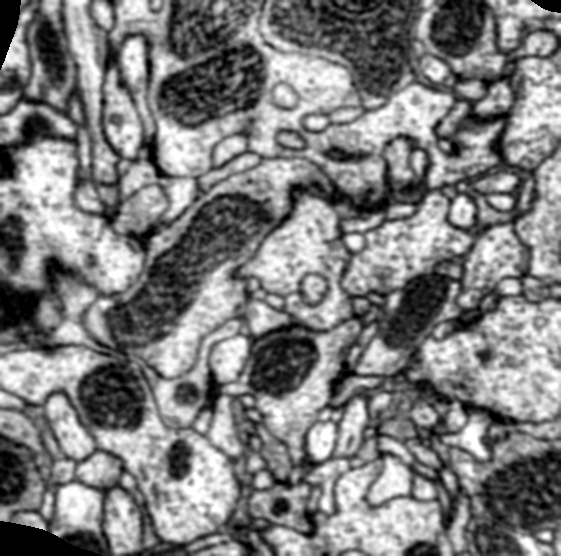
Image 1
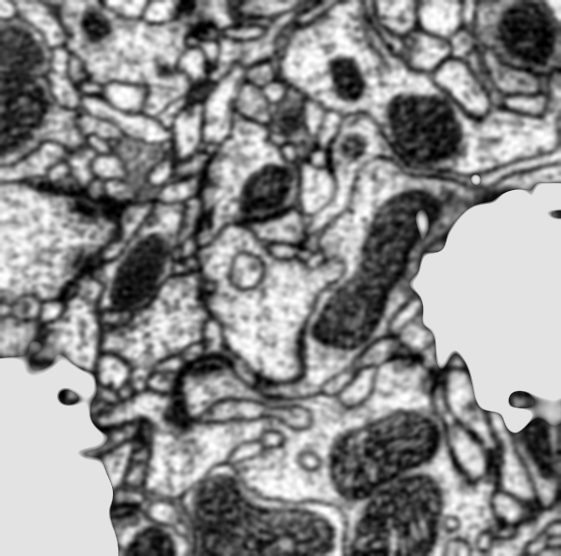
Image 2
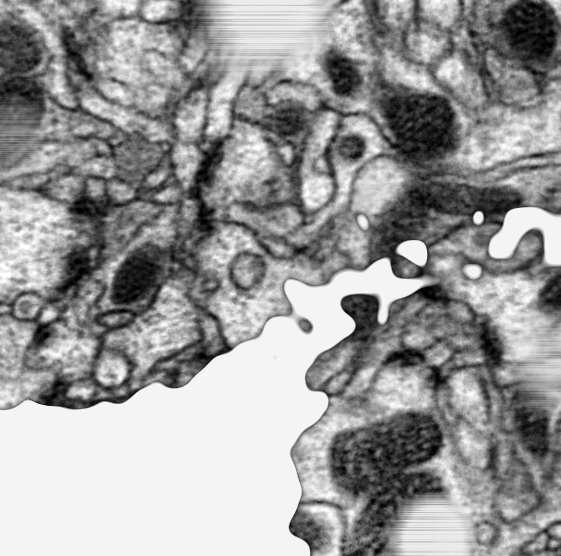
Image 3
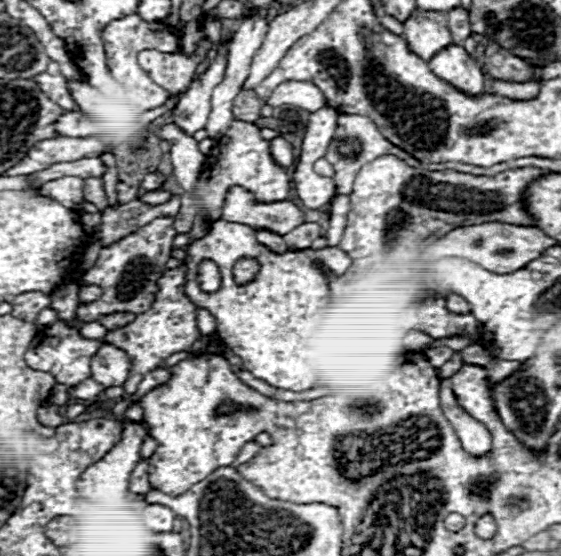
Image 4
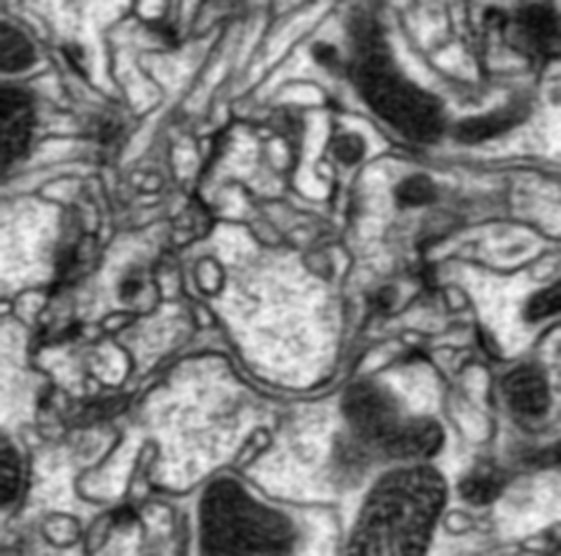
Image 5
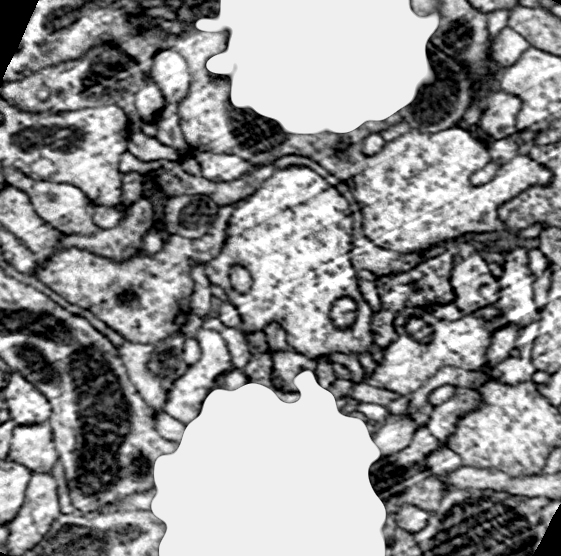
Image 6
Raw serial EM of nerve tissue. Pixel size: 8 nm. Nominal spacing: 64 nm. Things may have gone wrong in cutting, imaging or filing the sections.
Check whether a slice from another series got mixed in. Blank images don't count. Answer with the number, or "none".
none

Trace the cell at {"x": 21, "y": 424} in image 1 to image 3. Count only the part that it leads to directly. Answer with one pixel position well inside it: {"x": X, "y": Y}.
{"x": 505, "y": 73}

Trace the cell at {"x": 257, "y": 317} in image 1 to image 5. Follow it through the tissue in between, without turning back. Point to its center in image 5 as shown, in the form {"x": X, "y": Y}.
{"x": 233, "y": 204}

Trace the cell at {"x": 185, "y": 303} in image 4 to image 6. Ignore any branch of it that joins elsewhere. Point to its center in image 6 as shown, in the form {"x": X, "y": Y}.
{"x": 428, "y": 282}

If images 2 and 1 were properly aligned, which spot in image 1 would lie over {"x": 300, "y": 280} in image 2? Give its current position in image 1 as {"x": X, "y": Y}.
{"x": 262, "y": 273}

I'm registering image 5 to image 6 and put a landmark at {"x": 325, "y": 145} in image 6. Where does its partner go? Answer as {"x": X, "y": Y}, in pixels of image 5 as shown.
{"x": 300, "y": 417}

